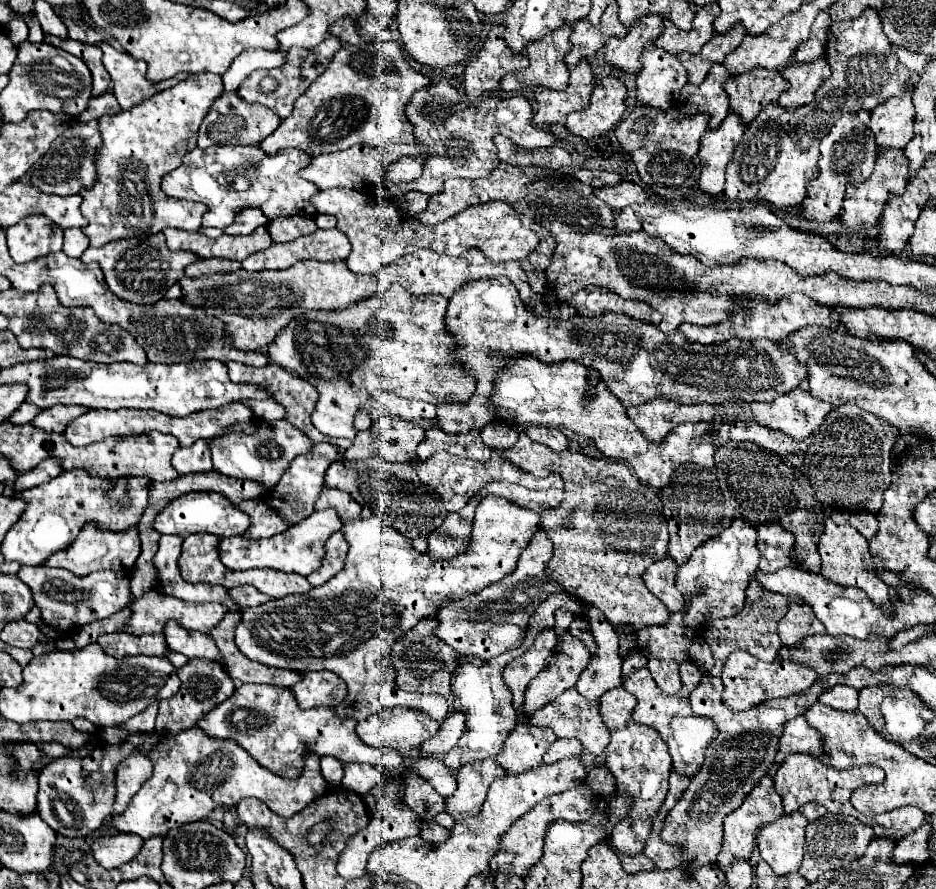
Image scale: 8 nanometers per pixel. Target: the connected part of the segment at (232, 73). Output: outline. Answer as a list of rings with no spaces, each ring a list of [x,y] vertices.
[[[262,48],[258,50],[246,50],[242,52],[230,66],[230,70],[226,70],[226,74],[222,74],[222,82],[224,82],[224,90],[236,92],[238,86],[244,82],[244,78],[248,78],[252,74],[252,70],[260,70],[260,68],[278,68],[284,64],[286,52],[278,50],[278,52],[266,52]]]

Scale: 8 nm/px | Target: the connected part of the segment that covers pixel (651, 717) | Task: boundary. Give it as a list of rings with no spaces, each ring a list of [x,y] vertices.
[[[684,660],[680,664],[680,678],[682,678],[682,690],[680,694],[666,694],[658,688],[658,684],[654,682],[654,678],[650,676],[650,670],[640,668],[634,674],[630,674],[630,678],[624,682],[624,688],[638,700],[632,718],[638,724],[650,726],[654,728],[660,738],[666,742],[670,756],[672,756],[672,768],[676,774],[686,774],[686,776],[694,776],[700,766],[704,764],[704,752],[708,748],[708,744],[712,742],[716,730],[716,724],[710,718],[704,716],[696,716],[690,710],[690,702],[688,696],[692,694],[692,690],[698,686],[698,682],[702,680],[702,672],[694,666],[694,662]]]

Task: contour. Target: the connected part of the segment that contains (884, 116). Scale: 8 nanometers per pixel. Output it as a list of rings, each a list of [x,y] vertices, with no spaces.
[[[906,82],[902,96],[888,98],[884,104],[872,110],[872,120],[868,128],[876,136],[878,148],[906,148],[912,138],[914,126],[914,86]]]

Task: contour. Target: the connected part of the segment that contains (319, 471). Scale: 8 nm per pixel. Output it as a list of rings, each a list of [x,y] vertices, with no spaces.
[[[320,442],[318,446],[312,446],[312,450],[308,454],[302,454],[298,458],[294,458],[294,462],[290,462],[288,470],[284,472],[282,480],[278,482],[278,486],[274,488],[274,492],[270,494],[270,512],[280,514],[282,520],[286,520],[288,524],[298,524],[304,518],[308,518],[314,512],[314,502],[318,500],[318,494],[324,488],[324,472],[326,468],[344,458],[344,448],[334,446],[334,444],[324,444]]]

